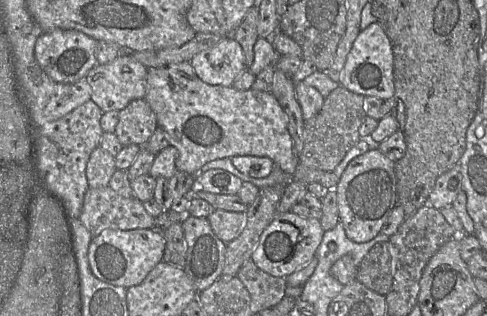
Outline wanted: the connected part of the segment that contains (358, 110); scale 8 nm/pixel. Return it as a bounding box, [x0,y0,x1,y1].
[300,86,368,172]

